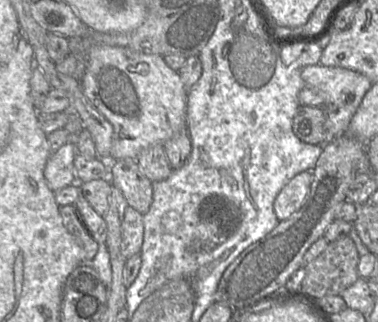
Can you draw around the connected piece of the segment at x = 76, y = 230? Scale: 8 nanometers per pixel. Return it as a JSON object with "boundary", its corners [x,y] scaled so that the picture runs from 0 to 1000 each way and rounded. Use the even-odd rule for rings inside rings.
{"boundary":[[[193,637],[156,640],[167,699],[222,783],[222,811],[238,811],[257,789],[262,761],[228,705],[214,668]]]}

